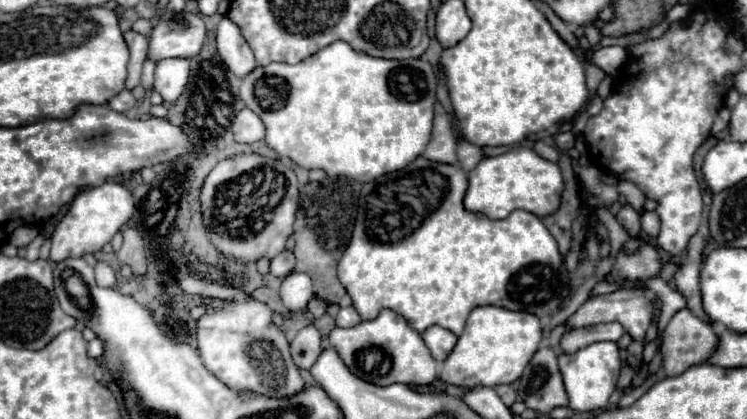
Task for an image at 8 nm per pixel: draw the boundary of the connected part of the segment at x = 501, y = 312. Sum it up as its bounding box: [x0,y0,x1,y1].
[440,307,542,389]

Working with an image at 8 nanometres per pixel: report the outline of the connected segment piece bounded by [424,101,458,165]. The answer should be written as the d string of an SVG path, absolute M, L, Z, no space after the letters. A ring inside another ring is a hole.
M436 101L434 107L434 129L432 129L432 139L424 151L424 157L436 163L448 163L454 165L458 161L456 157L456 141L450 129L450 121L442 105Z

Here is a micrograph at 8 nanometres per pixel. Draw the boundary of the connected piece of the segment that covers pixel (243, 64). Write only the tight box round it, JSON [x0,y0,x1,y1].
[216,19,256,77]

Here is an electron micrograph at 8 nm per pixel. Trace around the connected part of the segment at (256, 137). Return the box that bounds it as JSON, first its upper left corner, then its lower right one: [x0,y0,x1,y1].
[232,107,264,143]

